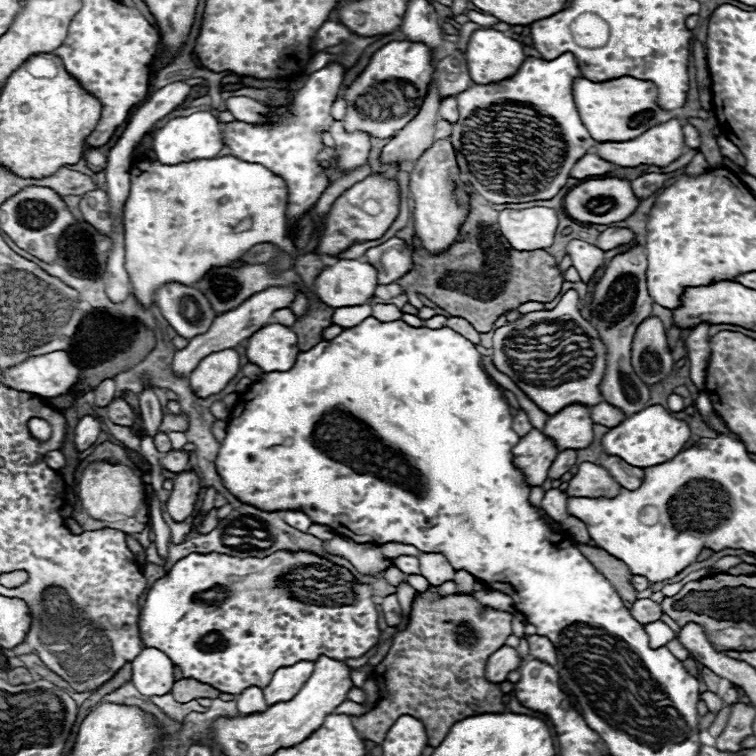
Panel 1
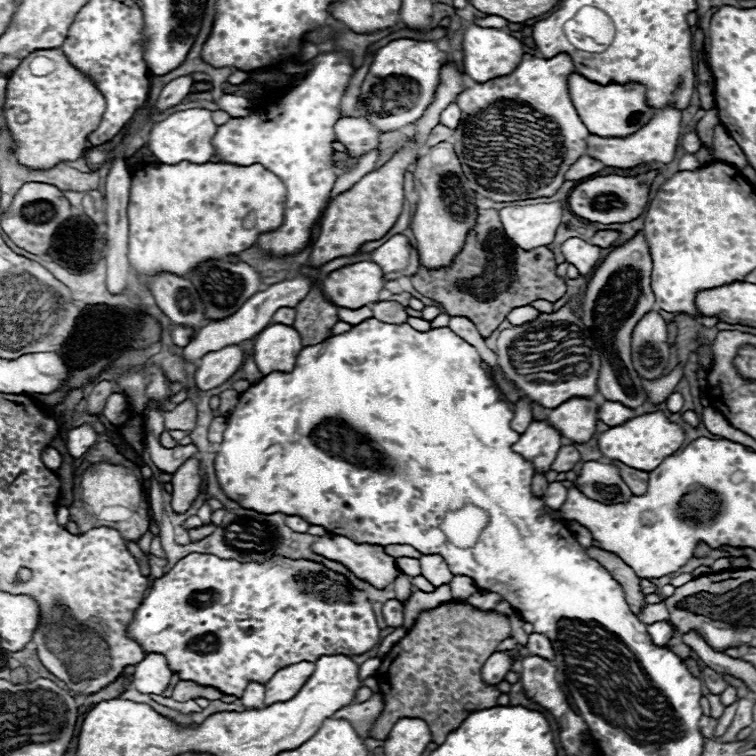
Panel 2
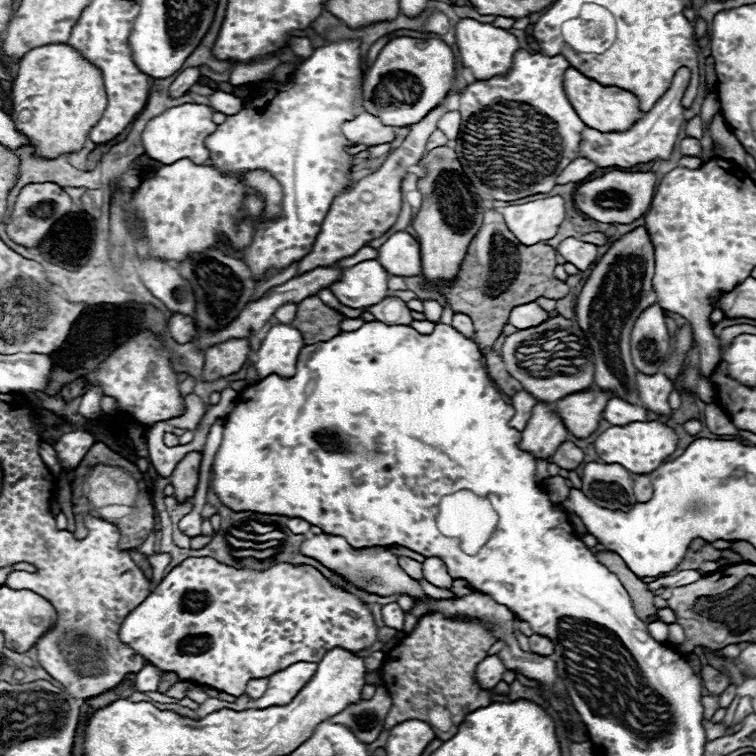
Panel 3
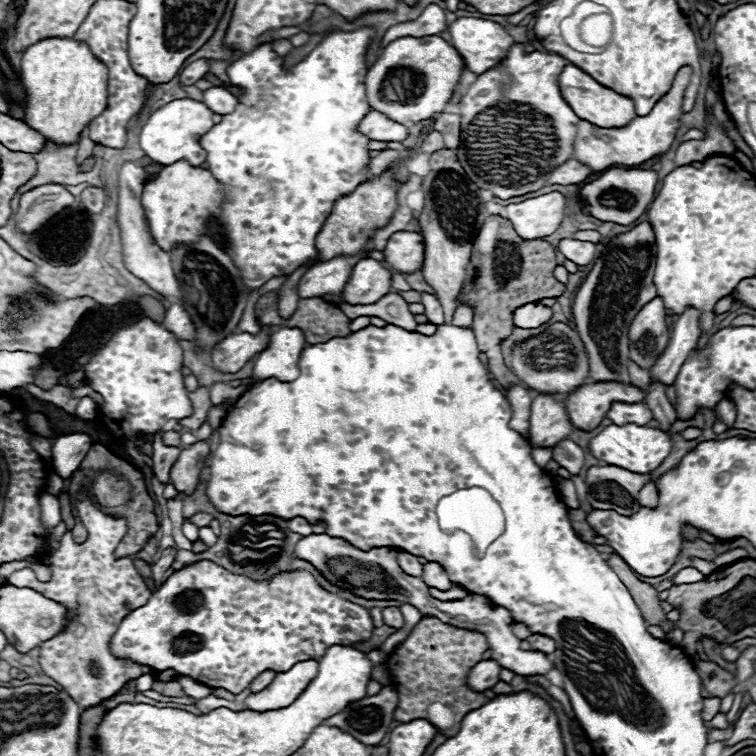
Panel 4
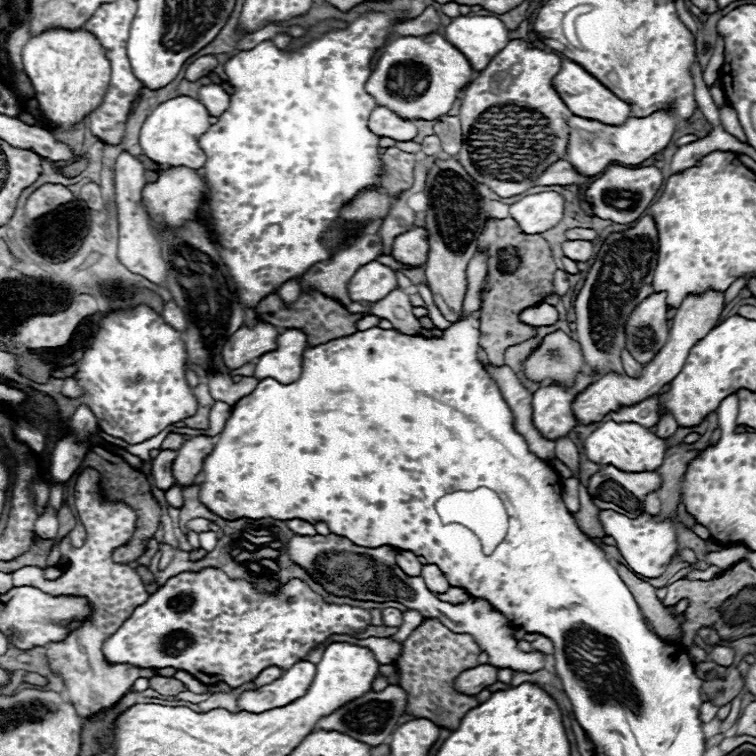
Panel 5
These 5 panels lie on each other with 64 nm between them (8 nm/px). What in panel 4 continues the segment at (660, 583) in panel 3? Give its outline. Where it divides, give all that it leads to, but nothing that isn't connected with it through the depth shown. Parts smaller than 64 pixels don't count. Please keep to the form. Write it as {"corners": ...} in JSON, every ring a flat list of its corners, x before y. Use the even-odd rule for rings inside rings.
{"corners":[[684,568,674,576,674,584,692,584,692,582,700,582,700,578,706,578,702,572,698,572,696,568]]}

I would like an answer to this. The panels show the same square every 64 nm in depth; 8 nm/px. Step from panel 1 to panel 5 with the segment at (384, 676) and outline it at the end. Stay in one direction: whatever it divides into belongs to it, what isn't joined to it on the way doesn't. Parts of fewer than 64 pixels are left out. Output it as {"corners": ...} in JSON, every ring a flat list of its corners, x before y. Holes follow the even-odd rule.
{"corners":[[426,618,402,644,402,652,396,658,394,666,398,668,400,674,400,688,408,694,408,704,406,704,406,714,414,718,428,718,432,720,432,708,444,706,450,710,450,716,446,720,448,730,456,730,460,726,460,720,464,714,476,706,480,706,476,696,462,694,454,688,456,678,472,668,478,666,478,656,480,656,480,646,470,634,456,634,448,630,440,620,436,618]]}

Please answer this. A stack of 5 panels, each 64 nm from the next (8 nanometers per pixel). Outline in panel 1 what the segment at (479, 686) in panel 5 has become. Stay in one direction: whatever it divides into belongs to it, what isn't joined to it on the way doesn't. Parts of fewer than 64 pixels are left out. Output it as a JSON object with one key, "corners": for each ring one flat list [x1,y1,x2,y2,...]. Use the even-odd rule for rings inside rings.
{"corners":[[502,646,500,650,496,650,496,654,492,654,492,658,488,658,486,678,490,682,504,682,512,670,518,670,522,666,522,662,524,660,518,656,516,648]]}

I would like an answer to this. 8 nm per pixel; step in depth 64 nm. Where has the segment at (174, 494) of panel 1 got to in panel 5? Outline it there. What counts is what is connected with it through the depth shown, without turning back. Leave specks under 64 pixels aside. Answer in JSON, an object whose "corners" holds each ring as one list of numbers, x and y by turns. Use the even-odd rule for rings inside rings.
{"corners":[[196,436,196,438,186,440,180,446,178,456,172,464,172,476,178,486,186,488,186,486,194,484,194,478,202,470,202,464,204,464,206,456,212,452,212,448,214,448,212,436]]}

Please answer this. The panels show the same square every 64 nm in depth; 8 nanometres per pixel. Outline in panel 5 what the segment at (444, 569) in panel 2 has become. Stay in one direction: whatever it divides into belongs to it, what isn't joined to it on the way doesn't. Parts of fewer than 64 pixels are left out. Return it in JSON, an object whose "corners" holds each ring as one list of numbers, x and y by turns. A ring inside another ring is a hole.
{"corners":[[426,564,426,566,422,568,422,578,424,578,428,590,432,590,434,594,446,592,446,590,450,588,446,576,442,574,442,570,440,570,436,564]]}

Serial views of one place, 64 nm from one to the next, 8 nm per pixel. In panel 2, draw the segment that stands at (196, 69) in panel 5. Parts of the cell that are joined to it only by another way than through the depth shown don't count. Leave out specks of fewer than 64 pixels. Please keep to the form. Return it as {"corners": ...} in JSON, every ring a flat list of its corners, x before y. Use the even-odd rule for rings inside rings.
{"corners":[[182,76,182,78,176,78,172,80,170,84,166,84,154,104,154,112,160,114,176,104,180,104,188,94,190,94,190,88,192,88,192,76]]}

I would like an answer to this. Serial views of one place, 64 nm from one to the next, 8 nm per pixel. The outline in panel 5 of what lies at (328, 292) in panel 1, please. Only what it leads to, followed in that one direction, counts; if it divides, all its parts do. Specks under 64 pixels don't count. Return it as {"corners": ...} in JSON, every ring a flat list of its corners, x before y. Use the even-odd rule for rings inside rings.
{"corners":[[372,260,356,270,348,284,348,296,352,302,378,302,396,288,396,274,388,266]]}

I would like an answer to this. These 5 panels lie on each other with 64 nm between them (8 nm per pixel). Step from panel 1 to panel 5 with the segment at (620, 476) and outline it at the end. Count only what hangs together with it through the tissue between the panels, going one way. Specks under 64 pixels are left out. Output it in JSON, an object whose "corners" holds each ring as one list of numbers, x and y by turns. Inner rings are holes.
{"corners":[[656,492,646,494,646,498,644,498,644,510,646,510,648,514,660,514,660,508,662,508,662,502,660,502,660,498,656,496]]}

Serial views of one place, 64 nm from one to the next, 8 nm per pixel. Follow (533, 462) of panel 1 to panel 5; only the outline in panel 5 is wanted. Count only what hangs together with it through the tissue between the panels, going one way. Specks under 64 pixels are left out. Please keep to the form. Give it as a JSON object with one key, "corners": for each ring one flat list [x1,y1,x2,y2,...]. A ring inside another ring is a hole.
{"corners":[[580,374,572,388,562,386,546,386,534,392,532,400,532,422,534,428,546,438,556,440,566,436,578,422,572,414,572,400,580,390,592,384,596,376]]}

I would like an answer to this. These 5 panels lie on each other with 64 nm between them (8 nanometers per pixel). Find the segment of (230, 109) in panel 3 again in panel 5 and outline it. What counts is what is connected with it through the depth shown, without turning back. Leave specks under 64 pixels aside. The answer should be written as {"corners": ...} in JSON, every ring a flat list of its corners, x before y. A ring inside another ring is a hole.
{"corners":[[216,84,202,86,198,90,198,100,204,102,204,106,208,108,212,116,220,116,230,106,230,94,222,86,216,86]]}

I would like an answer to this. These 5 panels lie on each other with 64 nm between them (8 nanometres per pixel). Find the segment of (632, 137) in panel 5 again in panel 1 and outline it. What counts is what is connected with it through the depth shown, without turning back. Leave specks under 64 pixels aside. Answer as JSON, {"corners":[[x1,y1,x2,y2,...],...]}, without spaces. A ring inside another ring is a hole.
{"corners":[[670,120,662,126,654,126,640,138,626,142,600,142,596,154,616,166,640,166,654,164,660,168,670,166,686,150,682,126,678,120]]}

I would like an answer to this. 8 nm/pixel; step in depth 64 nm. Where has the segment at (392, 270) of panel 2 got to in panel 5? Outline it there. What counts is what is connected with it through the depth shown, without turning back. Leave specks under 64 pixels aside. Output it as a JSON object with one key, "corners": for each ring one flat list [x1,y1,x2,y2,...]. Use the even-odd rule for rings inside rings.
{"corners":[[414,228,396,236,390,256,410,268,422,266,428,258,428,232,424,228]]}

